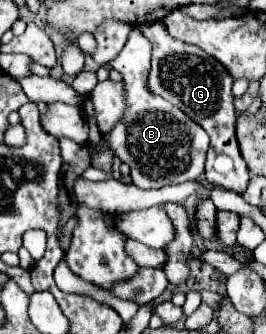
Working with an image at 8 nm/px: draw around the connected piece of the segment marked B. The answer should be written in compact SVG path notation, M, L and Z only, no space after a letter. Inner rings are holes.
M134 25L124 49L110 63L112 69L120 71L124 77L130 107L124 113L124 119L112 129L108 143L110 149L114 149L114 155L130 165L130 177L140 189L160 189L164 185L198 179L204 172L210 144L209 136L198 123L178 111L172 103L166 103L162 97L148 91L146 81L150 71L150 53L150 41L146 41Z

